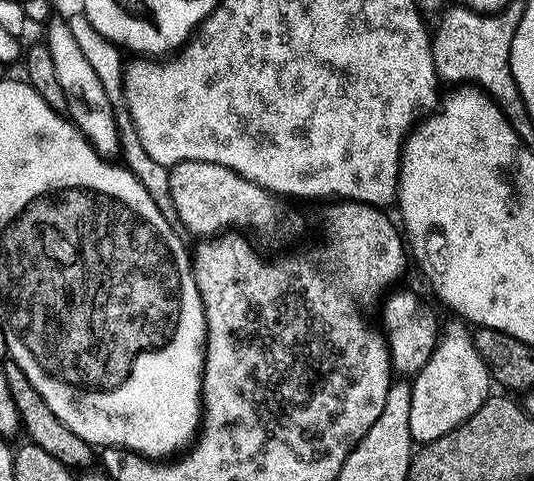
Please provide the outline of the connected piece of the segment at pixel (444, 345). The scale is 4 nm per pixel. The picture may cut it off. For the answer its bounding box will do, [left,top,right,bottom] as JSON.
[409,320,493,444]

